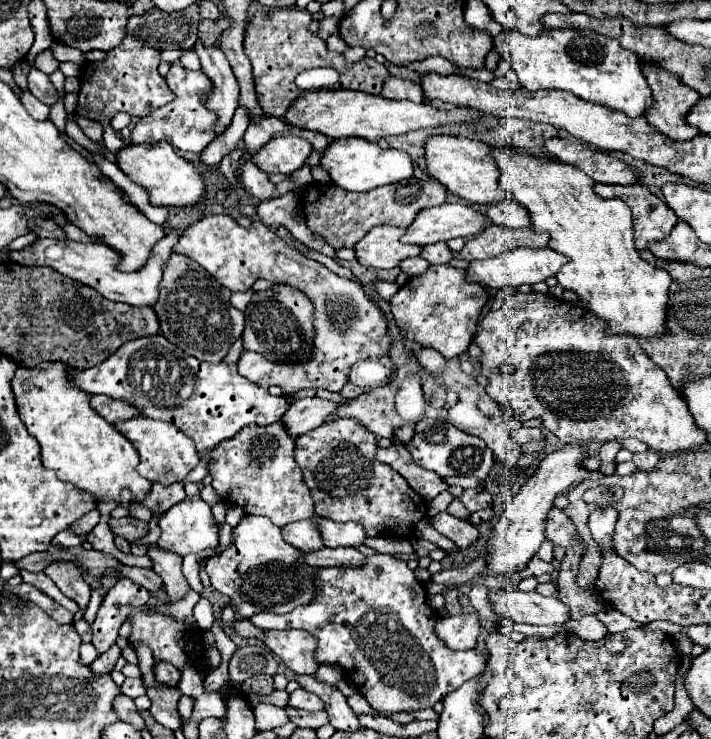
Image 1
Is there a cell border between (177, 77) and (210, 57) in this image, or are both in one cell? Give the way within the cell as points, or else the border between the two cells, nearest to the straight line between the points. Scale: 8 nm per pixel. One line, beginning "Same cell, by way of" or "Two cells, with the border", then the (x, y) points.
Two cells, with the border (201, 69), (212, 81), (212, 89), (209, 93), (206, 107), (216, 113), (215, 133), (217, 137)

